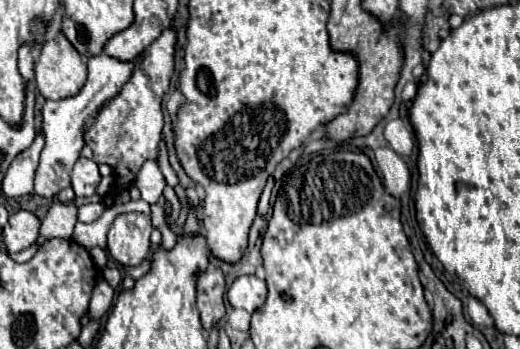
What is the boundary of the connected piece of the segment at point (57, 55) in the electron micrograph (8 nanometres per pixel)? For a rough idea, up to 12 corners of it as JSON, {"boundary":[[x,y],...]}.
{"boundary":[[63,32],[43,42],[33,72],[49,100],[75,96],[87,80]]}

